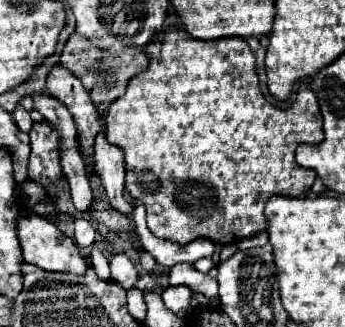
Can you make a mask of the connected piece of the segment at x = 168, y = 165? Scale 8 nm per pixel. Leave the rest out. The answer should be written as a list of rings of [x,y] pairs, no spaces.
[[[174,29],[166,33],[166,39],[162,41],[162,53],[160,59],[150,59],[150,65],[146,69],[146,73],[138,73],[138,77],[130,79],[130,85],[126,87],[124,97],[120,97],[118,101],[112,101],[106,109],[104,115],[106,121],[106,139],[112,145],[118,145],[124,151],[124,159],[126,159],[126,191],[134,197],[140,199],[146,207],[146,215],[148,215],[148,229],[162,239],[170,239],[176,243],[190,243],[198,237],[206,237],[214,243],[234,243],[238,239],[244,237],[252,237],[258,231],[266,229],[266,217],[264,217],[264,203],[270,195],[288,195],[288,197],[298,197],[302,195],[306,189],[312,187],[316,173],[314,169],[306,169],[306,167],[298,167],[296,159],[294,159],[294,151],[300,143],[320,143],[324,139],[324,131],[322,131],[322,115],[320,115],[320,107],[318,107],[318,99],[316,95],[308,89],[308,87],[300,87],[296,93],[296,103],[290,105],[290,111],[280,109],[280,107],[272,107],[260,87],[258,87],[258,77],[256,77],[256,63],[254,63],[254,53],[248,45],[246,39],[240,37],[222,37],[222,41],[198,41],[194,37],[190,37],[184,29]]]

